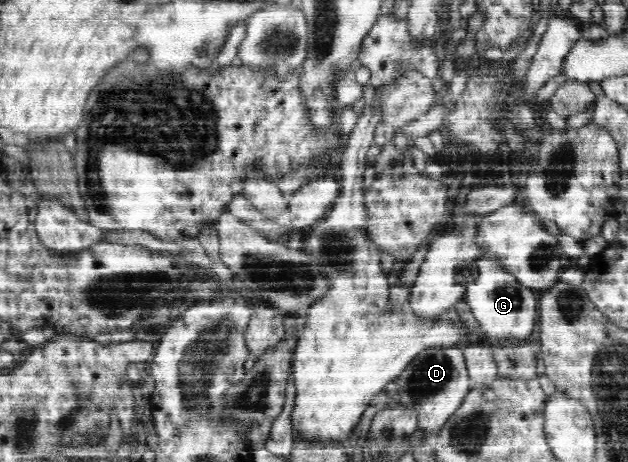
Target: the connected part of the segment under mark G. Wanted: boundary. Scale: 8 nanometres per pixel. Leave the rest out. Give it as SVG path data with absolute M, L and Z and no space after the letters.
M482 256L476 262L478 278L468 284L466 300L468 306L478 321L481 330L486 330L492 338L528 338L536 326L536 296L530 288L520 288L514 275L504 272L502 264L494 260L494 256Z

